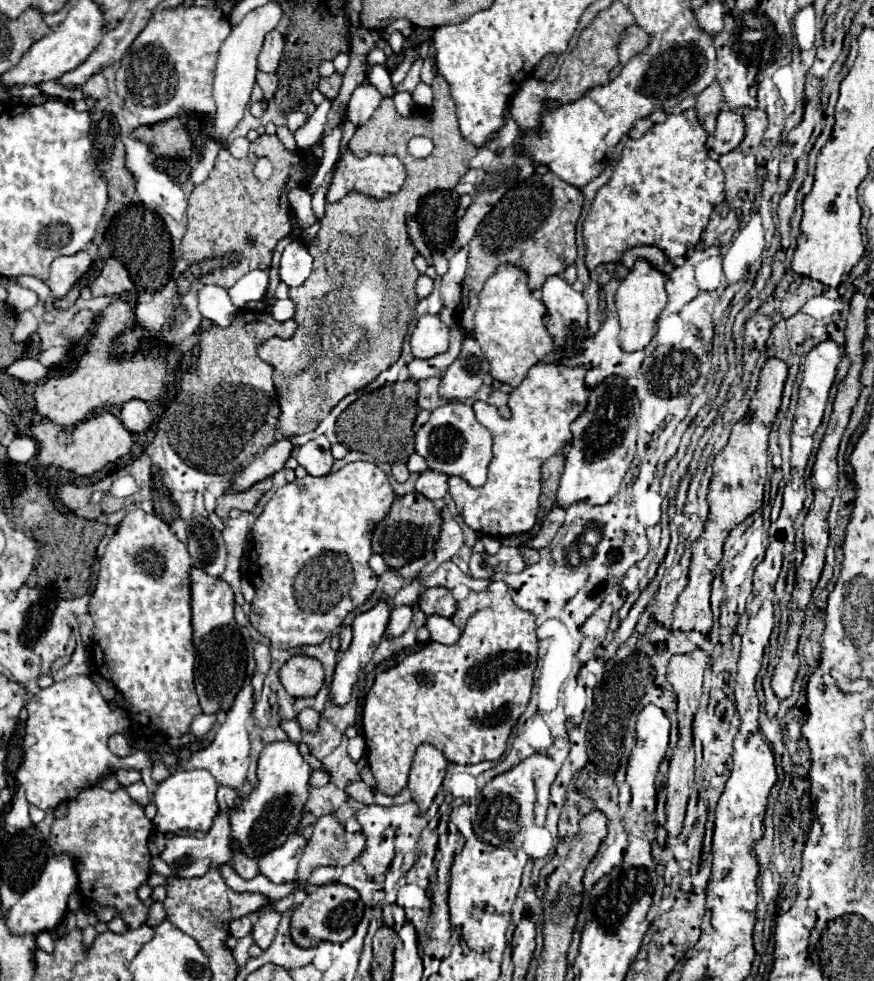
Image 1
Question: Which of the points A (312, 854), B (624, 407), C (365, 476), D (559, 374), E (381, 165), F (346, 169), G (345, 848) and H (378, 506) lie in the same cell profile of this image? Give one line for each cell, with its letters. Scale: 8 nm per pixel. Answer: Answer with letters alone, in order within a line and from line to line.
A G
B
C H
D
E F

